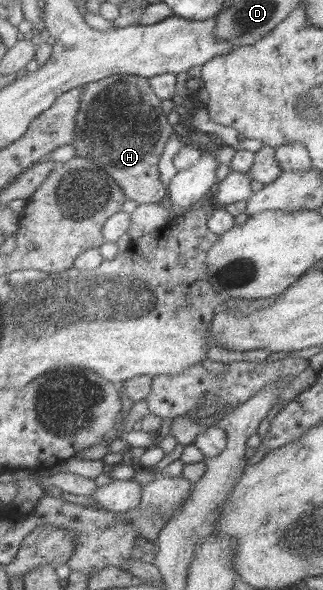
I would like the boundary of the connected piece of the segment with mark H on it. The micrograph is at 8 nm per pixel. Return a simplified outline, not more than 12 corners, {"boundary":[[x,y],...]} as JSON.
{"boundary":[[149,77],[86,84],[78,156],[138,206],[164,203],[174,126]]}

